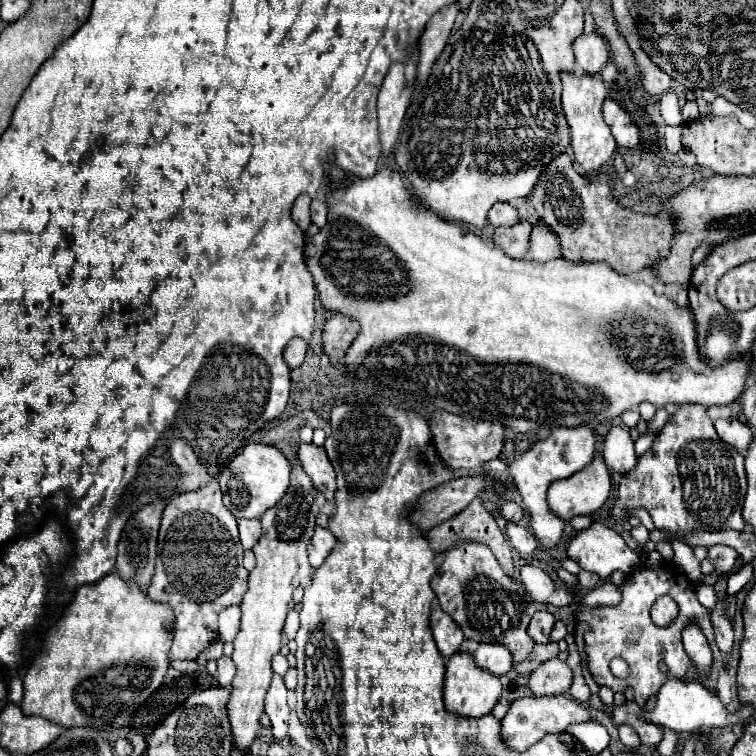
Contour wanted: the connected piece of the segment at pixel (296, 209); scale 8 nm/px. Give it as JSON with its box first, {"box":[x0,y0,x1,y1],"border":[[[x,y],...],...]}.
{"box":[293,194,311,232],"border":[[[299,194],[299,198],[295,200],[295,204],[293,204],[293,220],[307,232],[307,228],[309,228],[309,224],[311,224],[311,214],[310,214],[310,204],[311,198],[309,194]]]}

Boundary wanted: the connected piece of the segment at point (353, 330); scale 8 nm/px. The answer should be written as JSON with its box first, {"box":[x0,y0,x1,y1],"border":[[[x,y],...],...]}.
{"box":[323,314,359,366],"border":[[[331,314],[323,326],[323,350],[329,356],[331,366],[345,364],[345,350],[359,334],[359,322],[343,314]]]}

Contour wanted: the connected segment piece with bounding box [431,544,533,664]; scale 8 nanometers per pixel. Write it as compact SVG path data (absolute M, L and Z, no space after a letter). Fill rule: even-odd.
M461 544L445 554L439 574L431 580L431 588L439 598L443 612L447 612L465 632L469 640L485 644L501 644L509 648L513 662L523 662L533 652L527 626L531 616L527 614L527 592L521 584L511 580L483 544Z

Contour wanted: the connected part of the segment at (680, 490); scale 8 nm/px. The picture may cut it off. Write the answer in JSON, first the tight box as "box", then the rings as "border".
{"box":[611,404,747,532],"border":[[[685,404],[679,406],[663,426],[663,430],[653,440],[651,448],[639,458],[635,470],[627,474],[621,480],[619,496],[615,502],[615,508],[611,510],[611,516],[617,520],[627,518],[627,506],[629,508],[645,508],[655,528],[663,528],[669,532],[691,532],[695,528],[699,530],[745,530],[747,524],[741,516],[741,506],[747,492],[747,478],[743,468],[743,456],[725,444],[715,428],[713,420],[707,416],[707,410],[699,404]]]}

